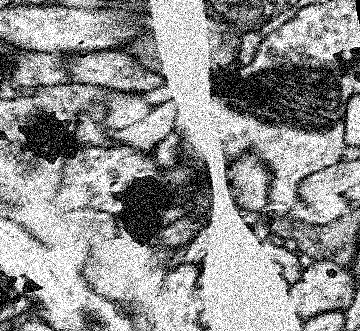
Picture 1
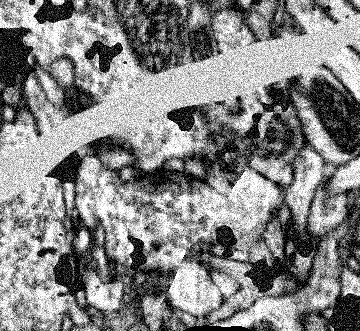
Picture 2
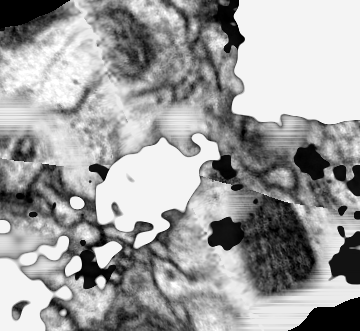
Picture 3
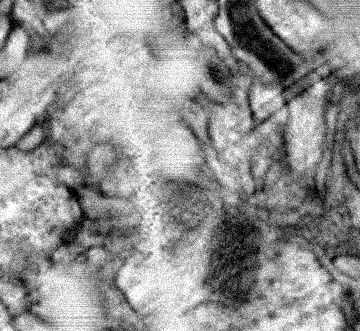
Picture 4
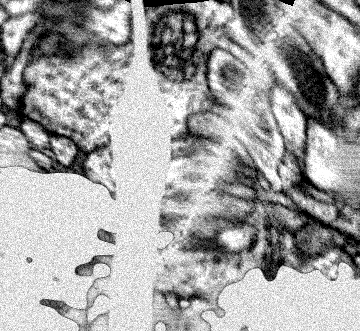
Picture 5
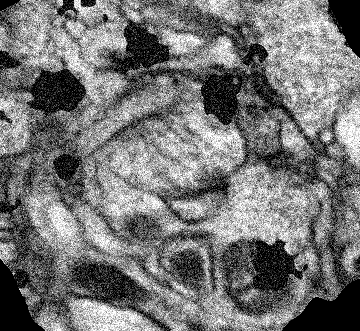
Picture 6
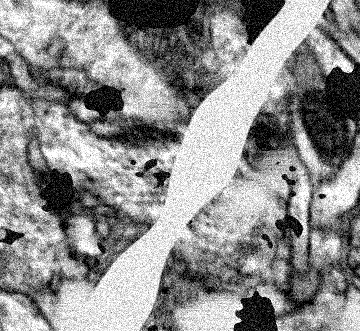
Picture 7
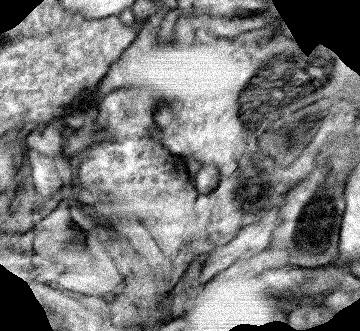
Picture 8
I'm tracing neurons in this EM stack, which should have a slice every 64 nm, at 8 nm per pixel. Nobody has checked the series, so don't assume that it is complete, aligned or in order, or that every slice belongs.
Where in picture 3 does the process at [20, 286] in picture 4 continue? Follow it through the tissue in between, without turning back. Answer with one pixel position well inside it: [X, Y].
[50, 319]

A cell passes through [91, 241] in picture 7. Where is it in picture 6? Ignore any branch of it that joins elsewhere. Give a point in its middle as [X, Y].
[177, 42]

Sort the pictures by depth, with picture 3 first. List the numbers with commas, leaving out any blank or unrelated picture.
3, 1, 4, 5, 6, 8, 2, 7

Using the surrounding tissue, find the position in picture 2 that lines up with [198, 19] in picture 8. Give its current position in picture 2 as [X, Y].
[53, 44]

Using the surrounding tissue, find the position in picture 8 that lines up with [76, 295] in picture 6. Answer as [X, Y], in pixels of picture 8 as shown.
[340, 243]

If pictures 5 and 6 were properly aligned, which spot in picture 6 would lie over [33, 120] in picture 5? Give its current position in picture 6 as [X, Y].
[298, 153]

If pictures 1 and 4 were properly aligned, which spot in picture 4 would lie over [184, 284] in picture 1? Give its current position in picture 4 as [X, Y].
[57, 211]

